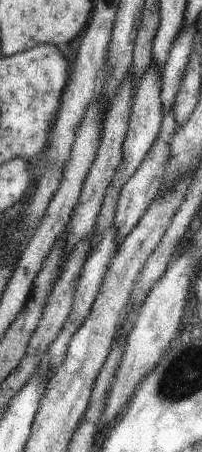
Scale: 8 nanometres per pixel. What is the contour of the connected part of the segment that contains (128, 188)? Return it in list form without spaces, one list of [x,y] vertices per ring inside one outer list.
[[[165,112],[162,115],[162,124],[160,132],[156,137],[155,143],[149,149],[147,157],[143,163],[137,168],[137,171],[131,176],[131,179],[122,187],[116,203],[115,217],[112,221],[112,227],[115,228],[118,234],[117,243],[121,243],[124,237],[135,227],[138,219],[147,211],[149,204],[155,199],[159,193],[164,180],[165,170],[167,169],[169,160],[172,158],[170,143],[177,129],[177,122],[171,112]]]

